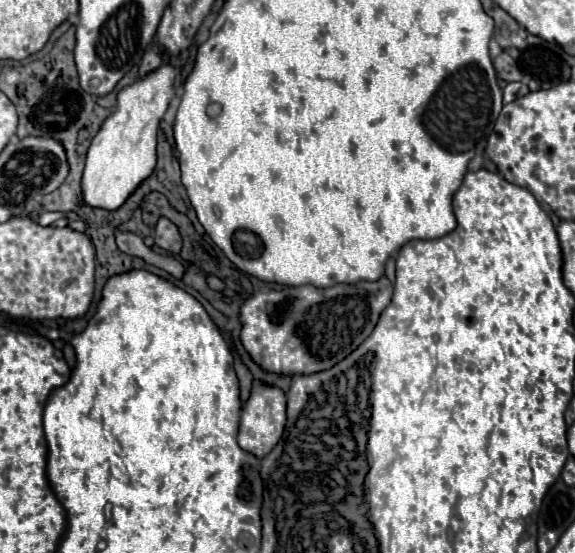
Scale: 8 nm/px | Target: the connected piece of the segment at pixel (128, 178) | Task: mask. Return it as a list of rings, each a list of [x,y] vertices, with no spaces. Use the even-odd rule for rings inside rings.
[[[164,64],[160,66],[160,70],[156,70],[156,74],[148,74],[148,78],[142,78],[132,86],[126,86],[118,94],[114,114],[106,118],[104,126],[94,136],[86,156],[86,168],[82,176],[86,204],[116,210],[138,188],[138,184],[152,174],[156,166],[156,132],[174,96],[174,76],[174,66]]]

